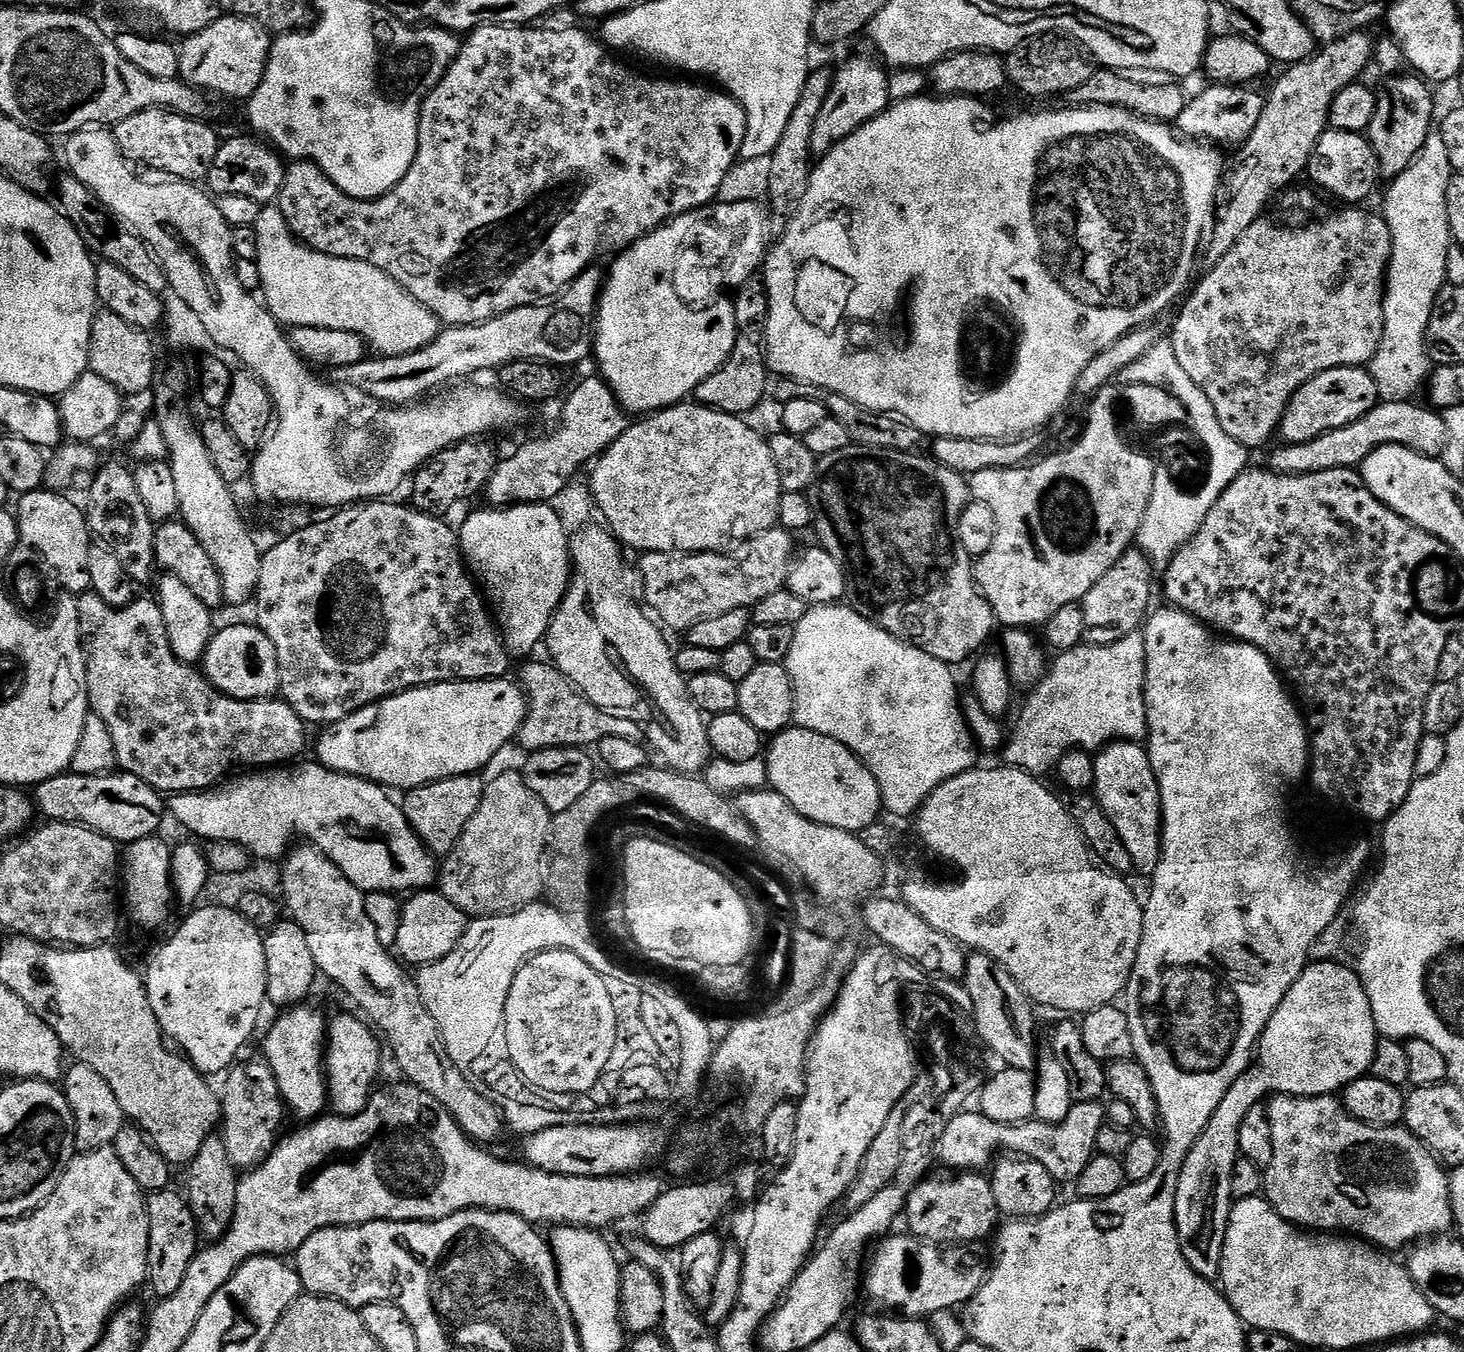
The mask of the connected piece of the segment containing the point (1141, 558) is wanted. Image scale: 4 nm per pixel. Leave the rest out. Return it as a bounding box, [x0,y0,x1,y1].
[1082,550,1153,645]

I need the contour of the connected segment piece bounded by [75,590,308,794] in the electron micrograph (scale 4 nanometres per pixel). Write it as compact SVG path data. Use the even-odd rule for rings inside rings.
M89 590L75 603L88 675L88 703L114 738L119 771L134 774L161 794L202 792L237 770L284 766L299 757L296 755L308 740L304 719L280 698L235 700L219 692L199 667L176 657L166 634L166 618L162 618L155 599L137 598L131 604L117 606L102 602L96 592Z

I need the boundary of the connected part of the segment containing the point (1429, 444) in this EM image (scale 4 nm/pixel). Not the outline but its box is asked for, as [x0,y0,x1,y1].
[1271,400,1448,476]

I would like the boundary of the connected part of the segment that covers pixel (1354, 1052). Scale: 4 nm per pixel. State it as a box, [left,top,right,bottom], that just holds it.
[1176,958,1378,1281]

